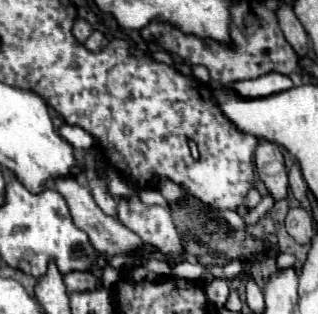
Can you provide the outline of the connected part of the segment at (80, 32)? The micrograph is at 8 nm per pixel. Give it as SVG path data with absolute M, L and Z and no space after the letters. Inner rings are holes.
M78 19L78 21L74 23L72 35L74 35L74 39L76 39L78 43L84 43L84 41L90 37L90 33L92 33L92 27L90 27L84 19Z

